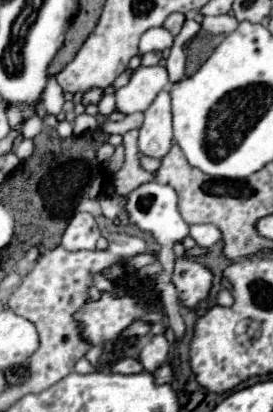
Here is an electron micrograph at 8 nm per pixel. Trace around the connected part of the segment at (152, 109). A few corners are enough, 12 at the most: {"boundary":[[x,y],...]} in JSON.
{"boundary":[[170,95],[144,113],[138,149],[164,159],[174,145]]}

